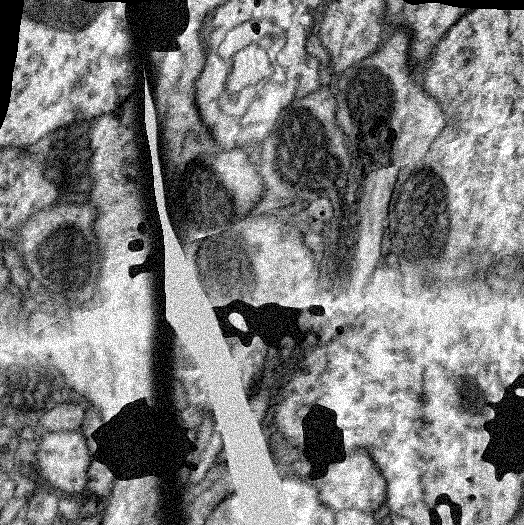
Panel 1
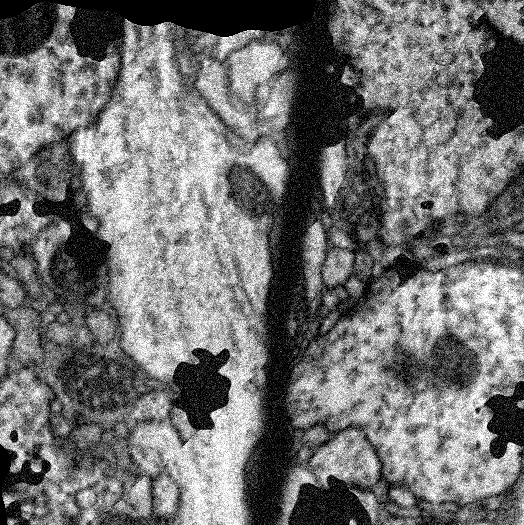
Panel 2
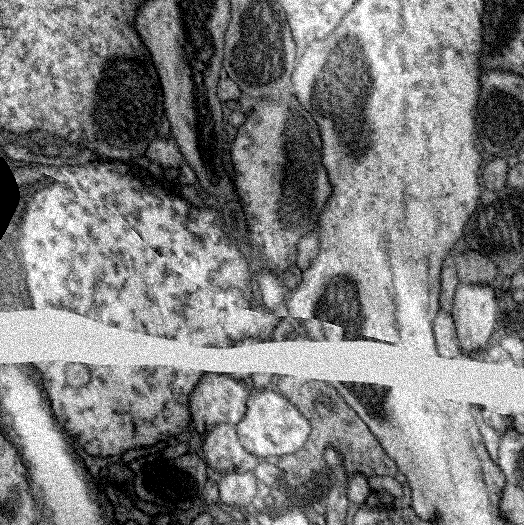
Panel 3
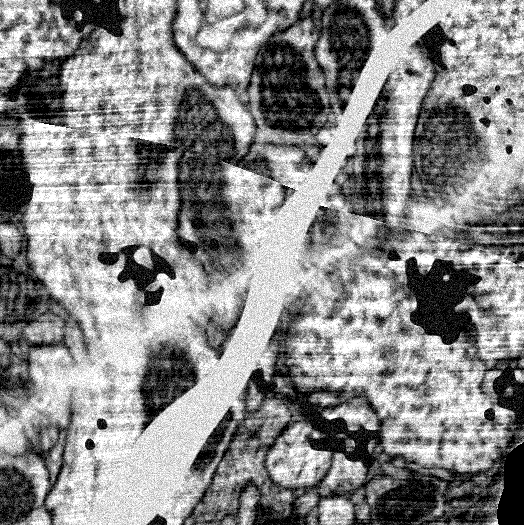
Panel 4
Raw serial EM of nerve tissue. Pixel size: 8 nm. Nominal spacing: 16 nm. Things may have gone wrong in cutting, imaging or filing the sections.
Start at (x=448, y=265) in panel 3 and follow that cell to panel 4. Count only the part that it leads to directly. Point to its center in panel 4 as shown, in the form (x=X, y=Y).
(x=73, y=341)

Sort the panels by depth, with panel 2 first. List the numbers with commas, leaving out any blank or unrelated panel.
2, 1, 4, 3

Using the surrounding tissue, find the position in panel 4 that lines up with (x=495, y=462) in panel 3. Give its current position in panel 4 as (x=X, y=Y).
(x=52, y=485)

